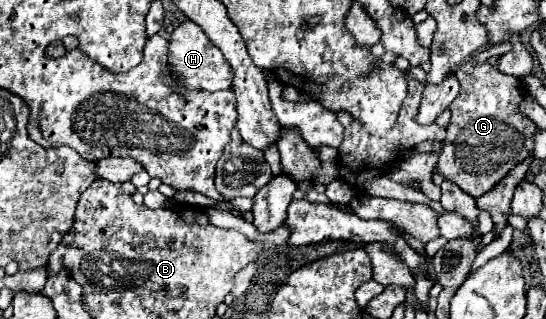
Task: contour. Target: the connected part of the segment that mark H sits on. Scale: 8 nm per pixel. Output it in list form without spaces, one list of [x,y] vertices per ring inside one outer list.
[[[190,20],[180,24],[174,30],[174,36],[170,36],[170,64],[172,64],[172,74],[180,76],[188,88],[200,88],[208,92],[232,88],[234,72],[230,64],[224,60],[218,48],[204,36],[202,28],[198,24],[192,24]]]

